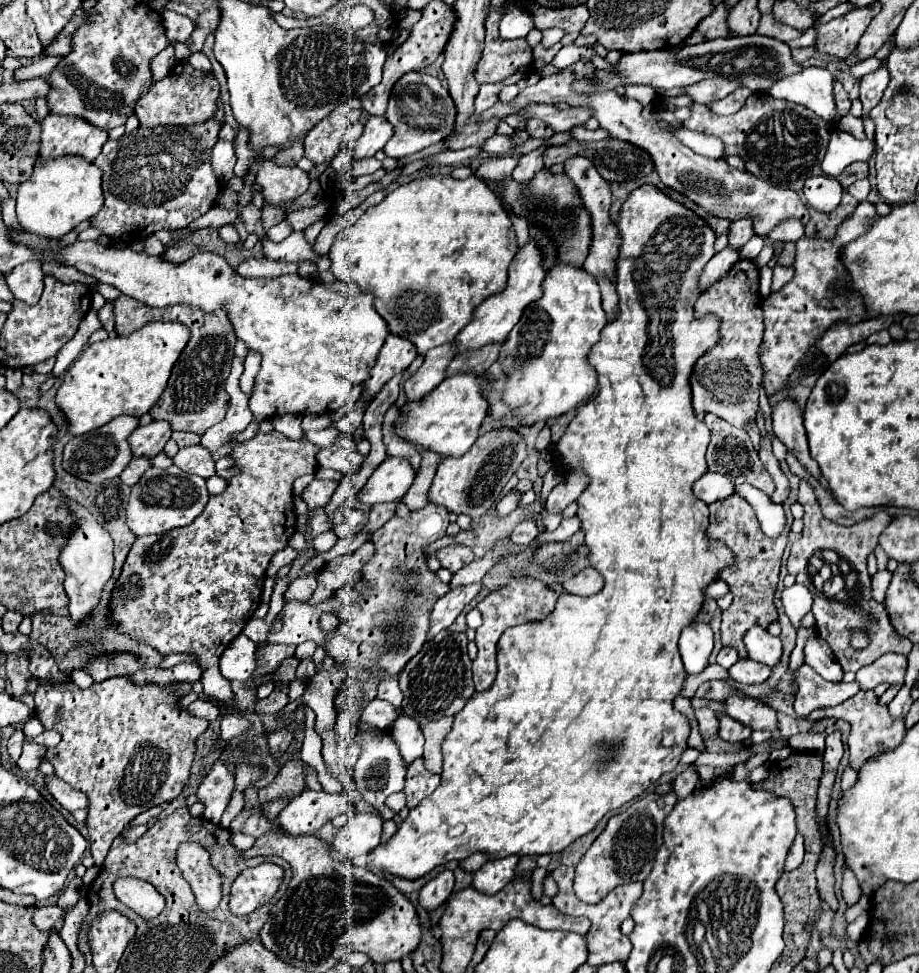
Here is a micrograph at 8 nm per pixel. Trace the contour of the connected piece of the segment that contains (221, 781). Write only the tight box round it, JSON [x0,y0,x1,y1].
[197,763,233,823]

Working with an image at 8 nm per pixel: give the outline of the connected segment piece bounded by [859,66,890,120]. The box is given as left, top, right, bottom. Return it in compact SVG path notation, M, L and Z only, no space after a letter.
M883 66L881 69L877 69L875 73L869 73L861 79L861 103L863 103L863 112L861 119L865 119L869 111L881 101L883 97L883 91L887 87L887 83L890 81L889 71Z

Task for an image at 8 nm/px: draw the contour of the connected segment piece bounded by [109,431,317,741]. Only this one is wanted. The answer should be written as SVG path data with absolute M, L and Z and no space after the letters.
M277 431L261 433L249 441L233 445L227 455L233 459L233 467L239 469L239 475L227 479L227 487L223 493L209 497L207 509L203 509L203 513L189 527L173 529L163 535L137 537L131 551L127 553L121 575L117 577L115 589L111 593L109 611L113 615L113 621L119 625L119 633L147 643L161 655L191 653L197 657L197 663L203 669L203 693L209 699L223 701L231 707L221 721L221 737L225 741L231 741L235 735L243 733L249 727L249 721L239 715L231 683L219 673L221 653L243 631L243 625L259 607L265 569L271 557L279 549L283 549L287 545L287 539L295 533L297 515L293 511L291 485L297 477L317 471L315 449L317 445L309 443L307 439L293 441Z

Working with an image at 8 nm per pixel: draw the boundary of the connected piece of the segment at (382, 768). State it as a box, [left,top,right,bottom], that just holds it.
[355,731,405,821]

